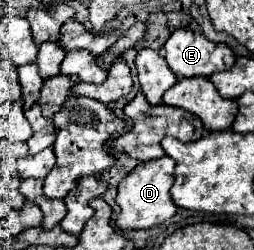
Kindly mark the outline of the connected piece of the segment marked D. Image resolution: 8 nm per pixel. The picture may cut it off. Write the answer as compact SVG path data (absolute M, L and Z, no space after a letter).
M170 156L140 162L118 184L116 204L120 206L120 214L116 218L116 226L122 230L148 230L156 224L162 224L166 218L172 218L178 210L170 198L172 184L174 184L174 160Z

